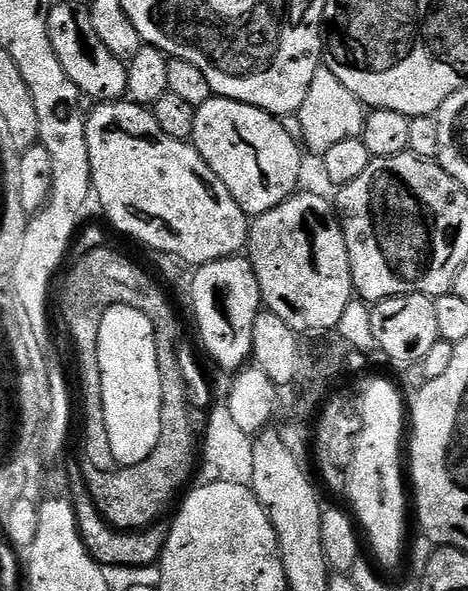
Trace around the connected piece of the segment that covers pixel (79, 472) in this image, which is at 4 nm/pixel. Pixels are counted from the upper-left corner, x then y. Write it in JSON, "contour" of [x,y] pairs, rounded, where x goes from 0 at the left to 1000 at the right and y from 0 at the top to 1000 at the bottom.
{"contour":[[[167,782],[143,790],[143,824],[152,829],[147,846],[162,871],[162,895],[177,912],[186,934],[222,963],[237,959],[314,959],[338,954],[357,929],[357,910],[365,900],[365,885],[333,882],[312,895],[293,898],[254,898],[214,871],[201,851],[190,848],[186,816],[177,812],[177,792]]]}

